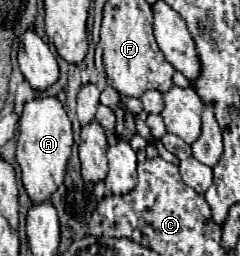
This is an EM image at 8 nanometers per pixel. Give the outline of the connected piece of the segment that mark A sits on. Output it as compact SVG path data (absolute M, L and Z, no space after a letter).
M38 94L34 100L24 104L20 122L18 122L18 148L16 160L22 170L22 182L32 198L32 202L46 202L50 200L52 192L66 174L66 164L72 152L72 126L66 116L64 104L56 96Z

